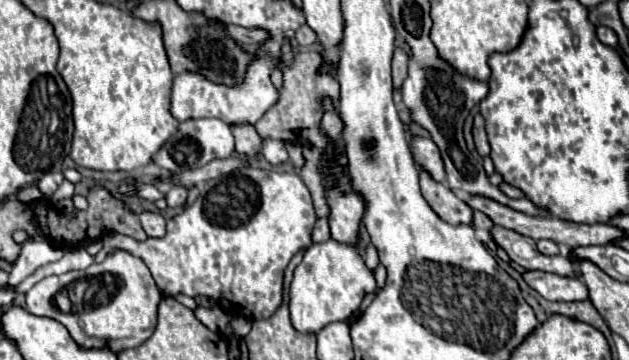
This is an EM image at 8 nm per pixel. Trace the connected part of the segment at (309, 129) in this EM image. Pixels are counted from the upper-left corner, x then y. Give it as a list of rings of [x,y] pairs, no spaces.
[[[308,50],[308,52],[298,52],[292,68],[286,68],[280,62],[280,70],[284,70],[284,86],[280,90],[280,100],[274,108],[270,108],[270,112],[266,112],[266,116],[256,124],[256,132],[262,138],[276,138],[276,140],[284,140],[284,142],[294,142],[300,138],[308,138],[310,142],[314,142],[320,150],[326,146],[326,138],[318,132],[318,124],[320,124],[320,98],[322,96],[330,96],[334,98],[334,102],[338,102],[338,80],[334,76],[318,76],[316,70],[320,68],[322,56],[316,50]]]

